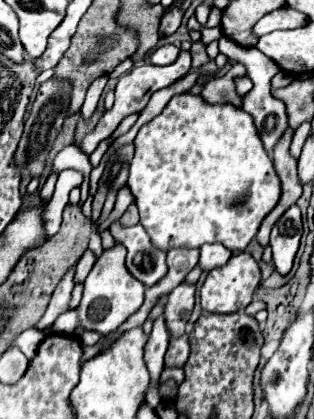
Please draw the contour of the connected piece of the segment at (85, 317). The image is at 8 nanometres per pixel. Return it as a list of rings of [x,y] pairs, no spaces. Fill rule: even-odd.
[[[114,241],[110,249],[104,249],[104,253],[96,259],[92,271],[88,273],[84,281],[84,295],[80,307],[58,315],[53,327],[56,333],[71,335],[78,325],[82,325],[84,329],[92,329],[98,331],[100,335],[106,335],[110,331],[116,331],[132,313],[136,313],[142,301],[144,301],[144,283],[140,283],[136,277],[130,275],[130,271],[126,269],[126,249],[122,243]]]

